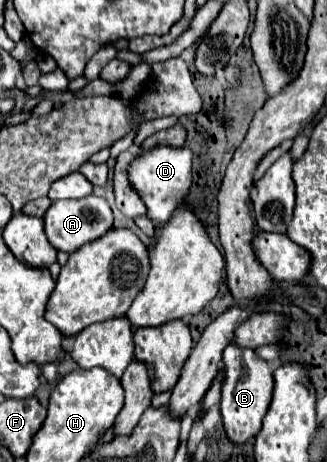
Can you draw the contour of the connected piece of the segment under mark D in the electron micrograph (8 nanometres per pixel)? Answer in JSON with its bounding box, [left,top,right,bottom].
[127,145,191,223]

